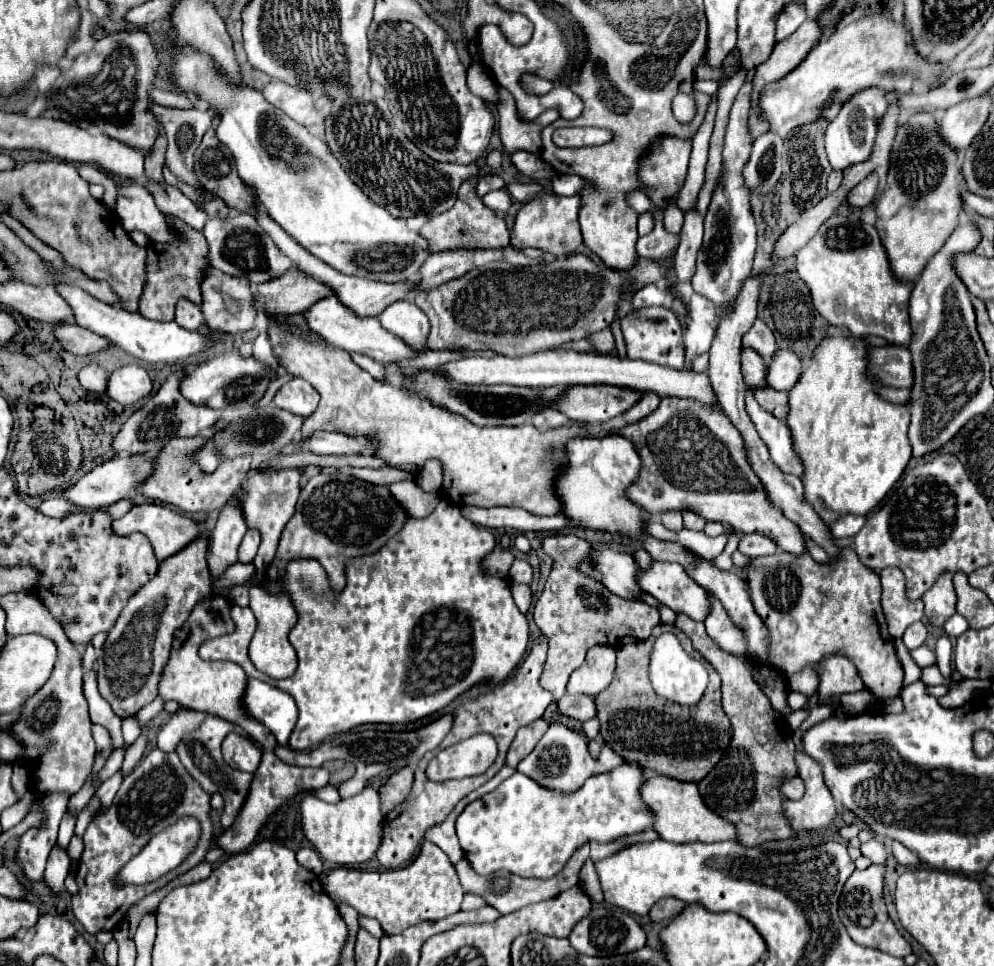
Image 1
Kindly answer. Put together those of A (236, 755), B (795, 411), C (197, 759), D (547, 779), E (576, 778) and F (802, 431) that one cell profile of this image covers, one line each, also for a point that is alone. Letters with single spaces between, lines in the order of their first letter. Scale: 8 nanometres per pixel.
A
B F
C
D E

